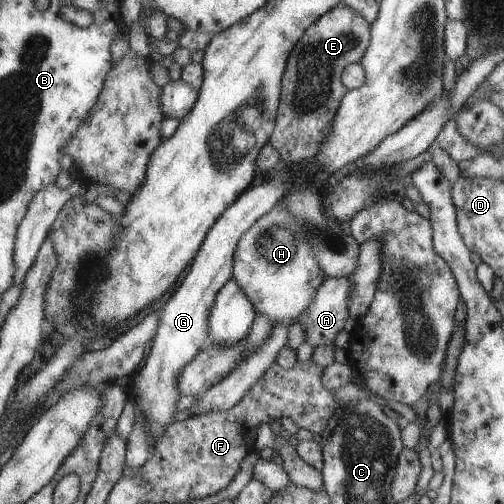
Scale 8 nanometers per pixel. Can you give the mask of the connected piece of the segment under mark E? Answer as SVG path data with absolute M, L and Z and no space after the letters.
M341 2L337 7L321 16L319 20L316 20L295 45L282 80L282 99L280 100L278 123L274 128L273 136L268 140L282 154L282 160L291 162L289 167L295 167L297 162L318 156L322 148L322 141L330 132L332 123L342 106L343 98L349 91L342 81L343 71L350 64L360 62L371 39L372 24L356 10Z

